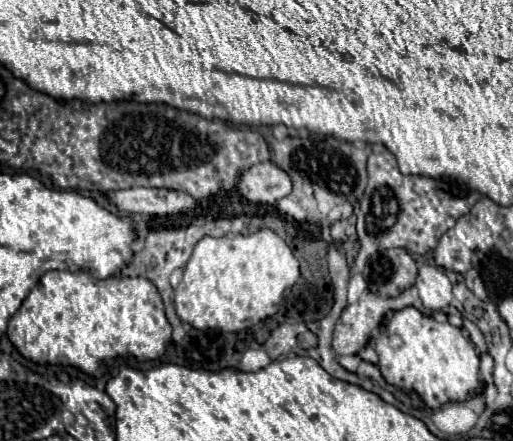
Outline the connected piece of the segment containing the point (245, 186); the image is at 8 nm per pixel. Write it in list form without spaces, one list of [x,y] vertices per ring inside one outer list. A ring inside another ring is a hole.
[[[265,161],[241,175],[239,191],[251,203],[275,203],[293,191],[293,181],[277,163]]]

